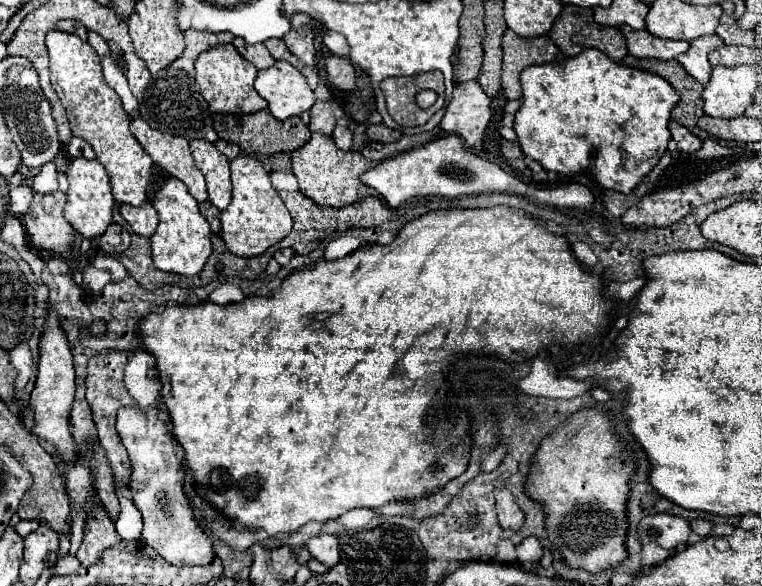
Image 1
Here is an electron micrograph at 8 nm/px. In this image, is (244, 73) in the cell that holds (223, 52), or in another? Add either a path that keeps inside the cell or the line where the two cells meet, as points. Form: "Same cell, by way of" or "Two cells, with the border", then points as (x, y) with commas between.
Same cell, by way of (240, 66)

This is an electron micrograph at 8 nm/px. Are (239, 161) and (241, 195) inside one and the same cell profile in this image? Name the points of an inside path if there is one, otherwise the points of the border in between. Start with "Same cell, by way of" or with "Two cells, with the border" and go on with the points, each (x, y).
Same cell, by way of (235, 183)

